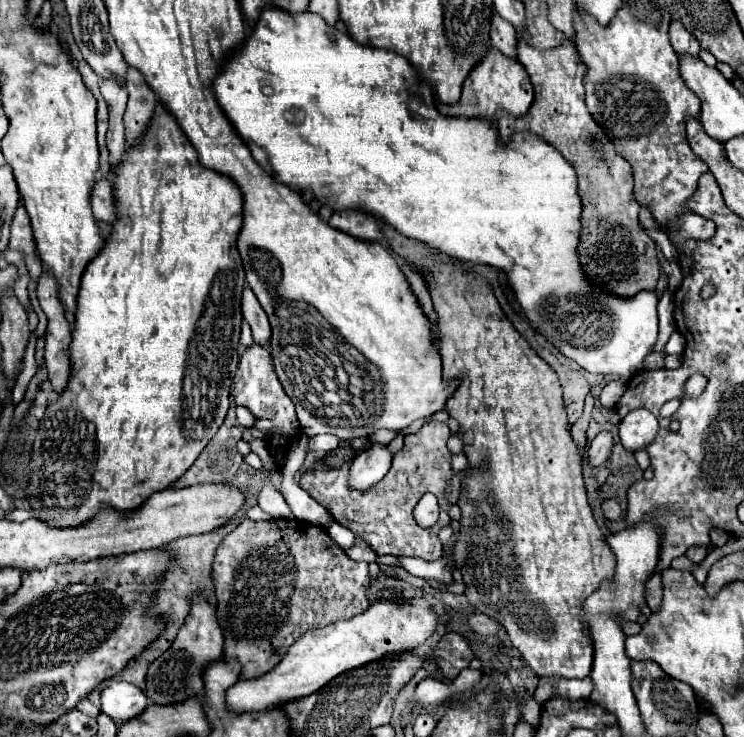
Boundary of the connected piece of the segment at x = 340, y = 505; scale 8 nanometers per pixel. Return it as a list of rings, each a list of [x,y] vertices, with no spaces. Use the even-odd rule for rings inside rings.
[[[428,423],[420,431],[404,437],[404,447],[394,455],[394,463],[386,477],[378,481],[368,491],[354,491],[348,485],[348,469],[351,461],[342,461],[340,467],[330,467],[326,459],[316,459],[312,469],[302,473],[300,487],[310,493],[340,525],[350,529],[356,537],[364,539],[378,555],[394,555],[394,557],[422,557],[422,559],[438,559],[442,555],[442,543],[438,539],[438,531],[450,525],[446,501],[446,481],[454,475],[450,467],[450,451],[446,441],[450,437],[450,429],[446,423]],[[424,493],[434,493],[440,505],[440,519],[434,527],[422,529],[416,525],[412,517],[414,505],[420,501]]]

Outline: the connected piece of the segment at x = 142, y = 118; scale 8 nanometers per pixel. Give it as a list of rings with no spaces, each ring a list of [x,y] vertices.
[[[128,67],[126,87],[128,87],[128,107],[124,113],[126,141],[136,143],[148,127],[148,121],[154,115],[154,107],[158,99],[156,93],[150,89],[150,85],[146,85],[140,71],[134,67]]]

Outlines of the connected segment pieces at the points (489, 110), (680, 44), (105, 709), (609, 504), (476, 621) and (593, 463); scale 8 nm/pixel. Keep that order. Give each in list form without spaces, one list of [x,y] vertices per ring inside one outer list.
[[[490,45],[490,51],[484,53],[480,63],[466,77],[464,87],[462,87],[462,97],[458,99],[458,103],[444,105],[444,103],[436,101],[436,107],[438,107],[440,113],[452,115],[452,117],[462,115],[462,117],[494,119],[494,113],[498,109],[504,109],[504,111],[512,113],[514,117],[520,117],[532,105],[532,99],[534,99],[534,89],[532,89],[532,83],[528,79],[526,69],[518,61],[506,57],[504,53],[500,53],[498,49],[494,49]]]
[[[672,21],[670,23],[670,43],[676,53],[686,53],[686,55],[698,55],[700,53],[700,43],[690,31],[680,23]]]
[[[114,681],[108,687],[104,687],[100,695],[100,709],[102,713],[110,715],[116,721],[132,719],[134,715],[140,715],[148,705],[146,695],[132,683]]]
[[[604,499],[604,501],[602,501],[602,513],[604,513],[606,519],[612,519],[612,521],[616,521],[616,519],[622,517],[620,505],[618,505],[614,499]]]
[[[472,613],[468,617],[468,625],[472,631],[484,635],[484,637],[492,637],[498,633],[500,629],[500,623],[496,619],[490,619],[488,615],[482,615],[482,613]]]
[[[602,431],[588,449],[588,465],[590,467],[598,467],[602,465],[608,457],[610,457],[610,449],[612,449],[612,435],[608,431]]]

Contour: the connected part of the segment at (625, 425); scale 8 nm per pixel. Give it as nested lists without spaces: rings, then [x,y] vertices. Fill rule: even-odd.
[[[634,409],[622,419],[618,429],[620,441],[628,451],[646,449],[658,433],[658,419],[646,409]]]

